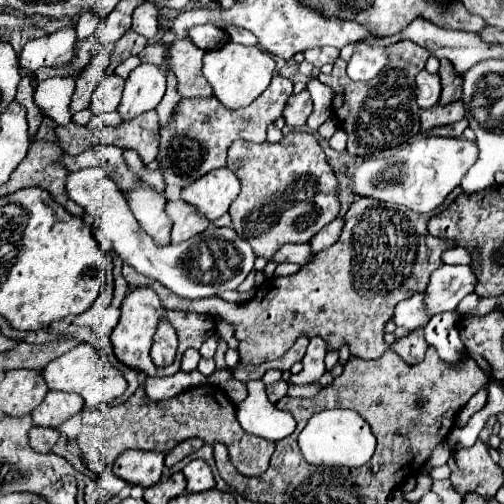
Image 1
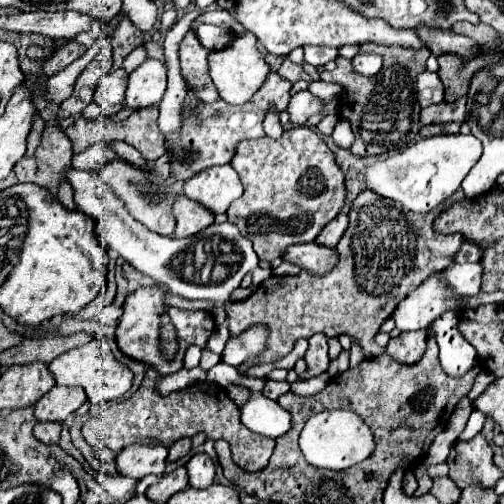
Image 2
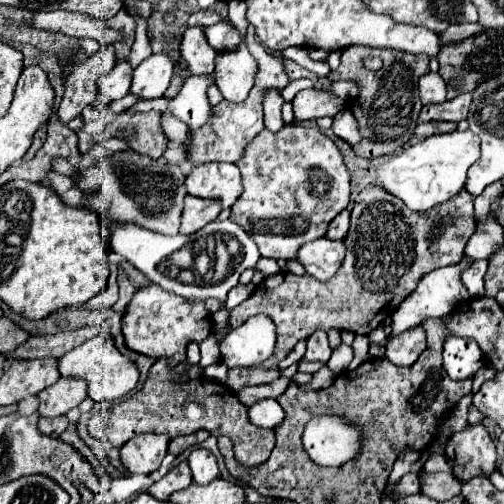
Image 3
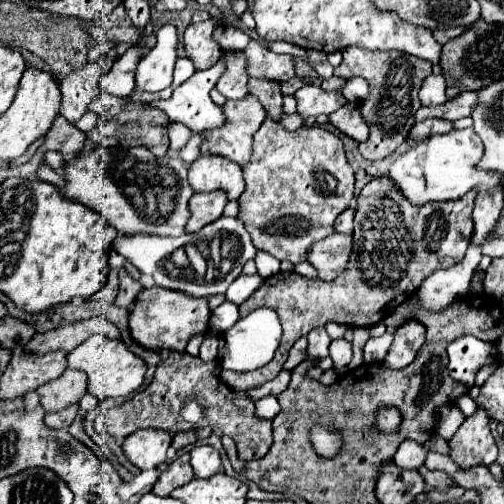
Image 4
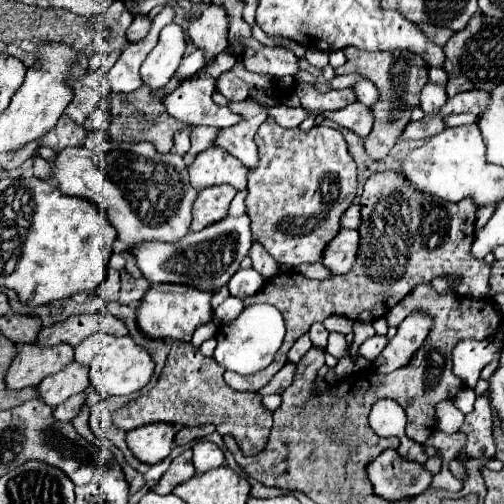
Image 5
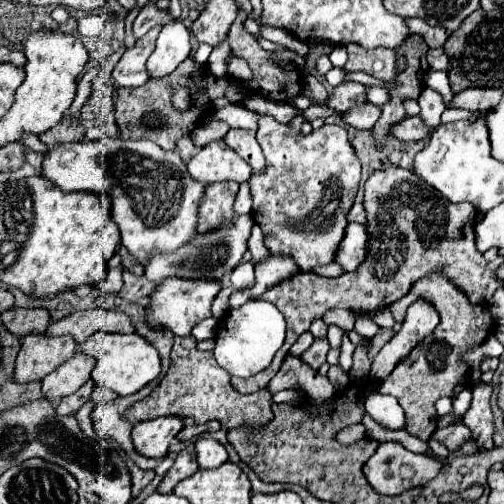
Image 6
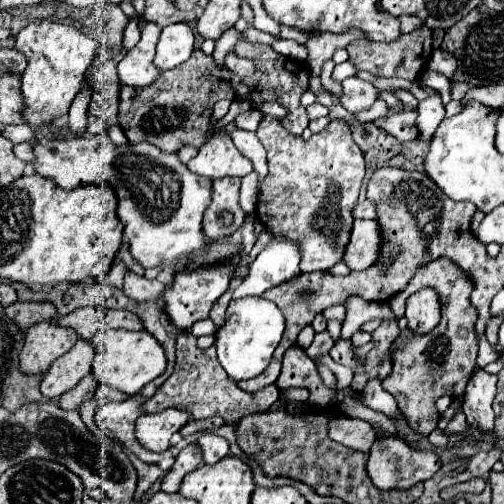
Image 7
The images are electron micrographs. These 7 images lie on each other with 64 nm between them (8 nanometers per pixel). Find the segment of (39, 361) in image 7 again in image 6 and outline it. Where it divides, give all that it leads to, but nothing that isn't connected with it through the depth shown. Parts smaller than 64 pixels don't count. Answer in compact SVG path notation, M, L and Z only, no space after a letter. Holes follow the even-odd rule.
M24 336L16 358L14 382L26 384L42 380L76 352L76 342L70 336Z

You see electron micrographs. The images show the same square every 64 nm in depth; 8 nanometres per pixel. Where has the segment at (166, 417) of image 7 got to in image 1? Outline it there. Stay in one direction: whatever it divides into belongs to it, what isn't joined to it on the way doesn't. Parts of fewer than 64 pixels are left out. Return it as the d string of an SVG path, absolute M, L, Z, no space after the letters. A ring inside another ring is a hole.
M128 450L114 464L114 474L128 484L138 484L148 488L156 484L164 470L164 454L162 452L136 452Z

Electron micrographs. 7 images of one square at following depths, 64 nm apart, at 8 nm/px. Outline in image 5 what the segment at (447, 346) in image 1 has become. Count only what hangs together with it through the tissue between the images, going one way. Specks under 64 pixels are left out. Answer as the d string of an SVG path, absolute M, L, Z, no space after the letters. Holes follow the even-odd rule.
M496 338L460 340L452 350L452 372L460 380L464 380L468 388L474 388L480 378L480 370L488 362L498 360L500 350L502 350L502 342L498 342Z

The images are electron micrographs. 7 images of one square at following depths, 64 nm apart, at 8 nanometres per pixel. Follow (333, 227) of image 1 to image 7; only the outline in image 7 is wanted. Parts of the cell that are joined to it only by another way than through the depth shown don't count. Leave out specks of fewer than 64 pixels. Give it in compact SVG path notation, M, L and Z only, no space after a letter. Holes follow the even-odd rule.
M362 200L362 202L358 202L358 204L354 206L354 210L352 210L352 216L354 216L354 218L372 220L372 218L376 216L376 210L374 210L374 206L372 206L368 200Z

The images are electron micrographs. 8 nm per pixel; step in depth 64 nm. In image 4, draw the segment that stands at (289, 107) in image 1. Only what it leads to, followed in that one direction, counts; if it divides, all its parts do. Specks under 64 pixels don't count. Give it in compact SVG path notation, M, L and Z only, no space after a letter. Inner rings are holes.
M304 86L294 94L298 106L296 112L306 120L318 114L332 114L346 104L346 98L340 92L324 92L320 86Z

